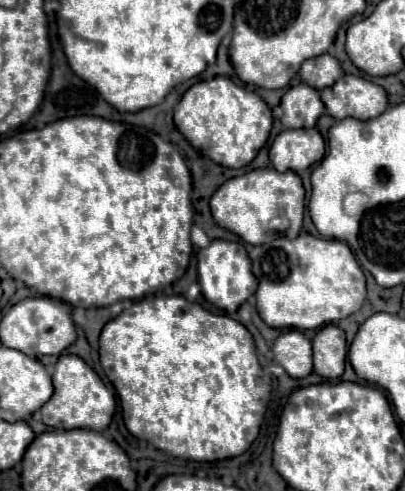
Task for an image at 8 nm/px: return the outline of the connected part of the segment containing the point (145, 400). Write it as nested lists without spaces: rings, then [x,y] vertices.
[[[151,295],[145,297],[137,303],[133,303],[129,309],[125,309],[121,315],[117,315],[115,319],[111,319],[99,337],[99,357],[101,357],[101,367],[107,375],[107,379],[113,383],[119,399],[121,399],[121,409],[123,409],[123,421],[125,427],[129,429],[131,435],[149,441],[153,447],[167,451],[173,457],[183,457],[189,461],[221,461],[221,459],[229,459],[229,457],[237,457],[241,453],[245,453],[251,443],[255,441],[255,437],[259,435],[259,427],[261,421],[265,417],[267,411],[267,403],[271,397],[271,379],[263,373],[259,359],[257,359],[257,351],[255,351],[255,343],[251,333],[235,319],[227,317],[227,315],[213,315],[209,311],[205,311],[201,305],[197,303],[189,303],[183,295]]]

